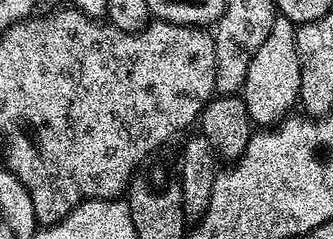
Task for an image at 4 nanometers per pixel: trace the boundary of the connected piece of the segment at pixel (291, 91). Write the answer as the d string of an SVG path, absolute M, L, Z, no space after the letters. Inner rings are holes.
M277 16L276 22L270 27L270 35L266 35L266 43L262 43L254 59L250 59L250 71L246 71L242 96L253 126L271 127L289 116L297 104L300 96L300 64L296 31L297 26L290 19Z

